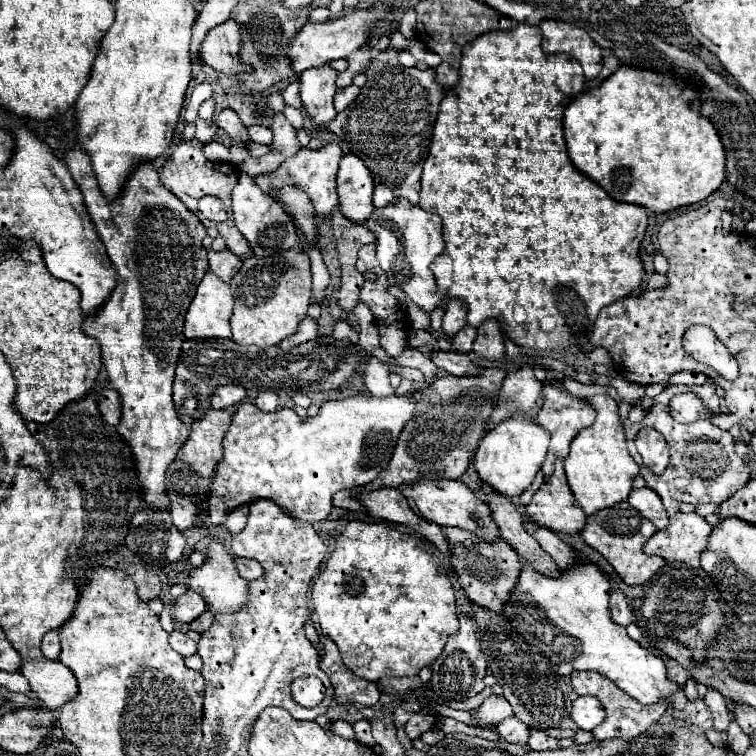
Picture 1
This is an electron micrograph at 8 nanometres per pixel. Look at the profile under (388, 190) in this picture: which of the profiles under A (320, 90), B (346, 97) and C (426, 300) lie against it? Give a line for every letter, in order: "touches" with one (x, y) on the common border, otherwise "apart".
A: touches (330, 119)
B: touches (350, 103)
C: touches (396, 201)

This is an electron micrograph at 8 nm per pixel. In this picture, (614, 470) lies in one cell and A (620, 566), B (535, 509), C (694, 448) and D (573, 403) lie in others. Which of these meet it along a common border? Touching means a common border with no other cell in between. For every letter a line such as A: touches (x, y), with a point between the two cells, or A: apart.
A: touches (597, 511)
B: touches (571, 490)
C: touches (629, 452)
D: touches (582, 427)

